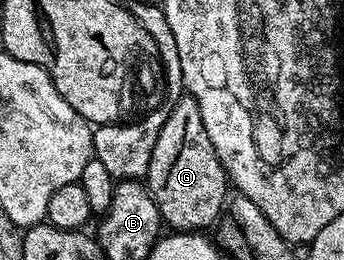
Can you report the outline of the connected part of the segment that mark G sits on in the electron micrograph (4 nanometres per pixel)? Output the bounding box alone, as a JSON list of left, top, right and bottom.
[144,94,227,230]

